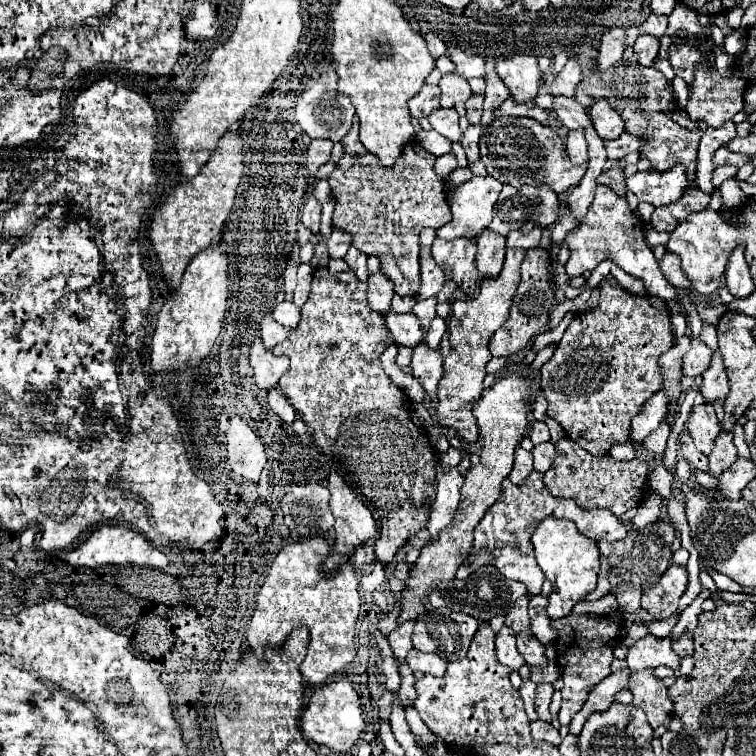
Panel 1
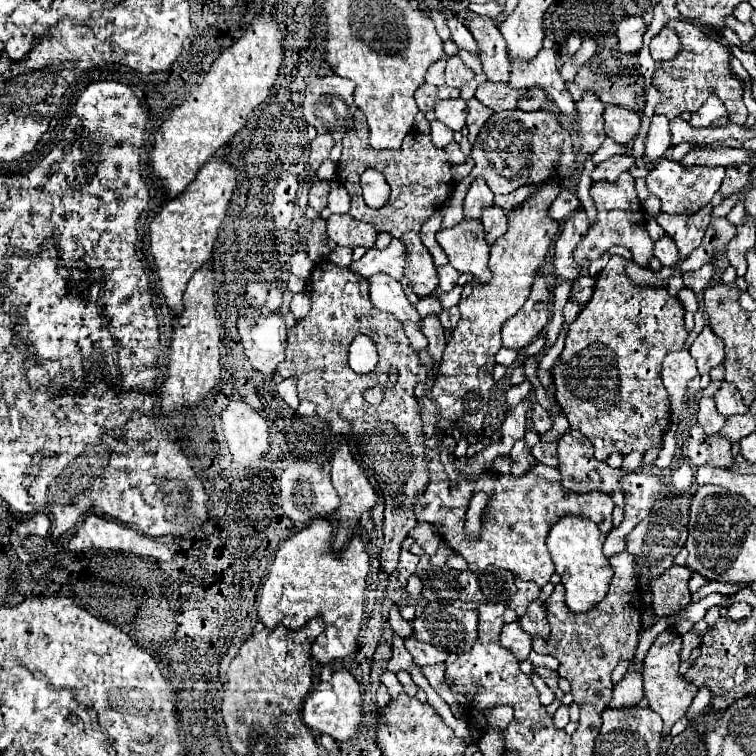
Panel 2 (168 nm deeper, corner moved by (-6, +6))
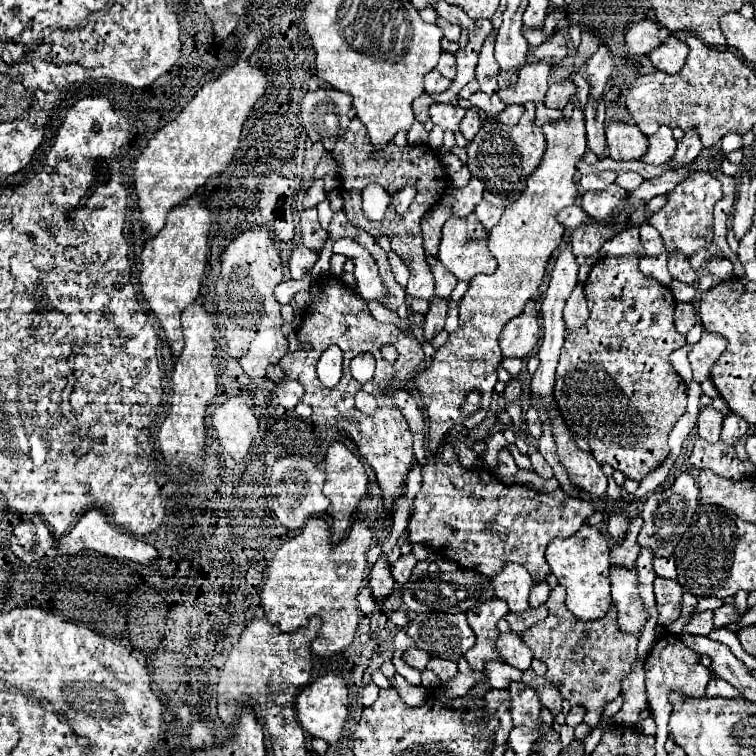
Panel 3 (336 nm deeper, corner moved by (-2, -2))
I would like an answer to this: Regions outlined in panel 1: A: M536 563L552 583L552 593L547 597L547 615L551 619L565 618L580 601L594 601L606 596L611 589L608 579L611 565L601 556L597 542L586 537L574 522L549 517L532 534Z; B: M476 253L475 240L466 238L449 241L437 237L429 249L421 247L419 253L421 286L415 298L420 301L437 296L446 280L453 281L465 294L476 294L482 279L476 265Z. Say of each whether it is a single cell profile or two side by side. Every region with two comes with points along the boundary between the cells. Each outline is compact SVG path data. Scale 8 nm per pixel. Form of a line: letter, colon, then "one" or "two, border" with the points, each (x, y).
A: two, border (601, 556), (599, 558), (600, 566), (595, 587), (585, 599)
B: two, border (429, 248), (433, 260), (447, 279)

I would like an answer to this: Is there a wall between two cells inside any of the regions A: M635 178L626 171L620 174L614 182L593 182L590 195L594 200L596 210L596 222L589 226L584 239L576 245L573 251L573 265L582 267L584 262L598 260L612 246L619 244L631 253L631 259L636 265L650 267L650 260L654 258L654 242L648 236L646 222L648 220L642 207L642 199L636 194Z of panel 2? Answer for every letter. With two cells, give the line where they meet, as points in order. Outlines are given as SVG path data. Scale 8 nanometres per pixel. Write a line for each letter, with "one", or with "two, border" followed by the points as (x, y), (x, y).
A: one

